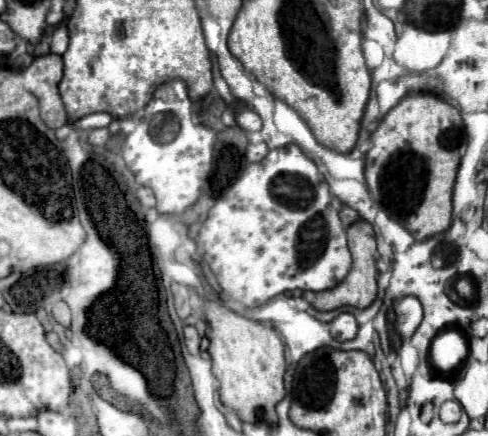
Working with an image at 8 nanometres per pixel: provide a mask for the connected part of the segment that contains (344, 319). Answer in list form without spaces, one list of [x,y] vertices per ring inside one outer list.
[[[341,312],[333,322],[331,322],[331,334],[337,338],[337,340],[351,340],[355,338],[359,326],[357,326],[357,320],[351,312]]]

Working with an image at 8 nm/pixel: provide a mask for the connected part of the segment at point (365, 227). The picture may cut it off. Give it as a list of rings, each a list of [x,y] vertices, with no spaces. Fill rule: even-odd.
[[[359,220],[353,222],[347,228],[347,240],[349,240],[349,250],[353,256],[353,268],[349,270],[347,278],[331,288],[331,290],[323,290],[323,292],[303,292],[303,298],[313,304],[317,310],[335,310],[339,306],[355,306],[355,308],[365,308],[369,306],[375,296],[377,296],[377,266],[375,266],[375,256],[377,256],[377,244],[375,244],[375,232],[373,226],[367,220]]]

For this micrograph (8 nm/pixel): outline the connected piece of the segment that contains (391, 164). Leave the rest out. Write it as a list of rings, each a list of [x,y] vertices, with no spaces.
[[[407,94],[407,96],[403,96],[403,98],[399,100],[397,106],[393,106],[393,108],[385,114],[385,118],[383,118],[383,120],[377,124],[377,128],[371,132],[369,140],[371,140],[373,148],[365,154],[365,182],[367,182],[367,188],[369,188],[371,196],[373,196],[373,200],[379,202],[379,204],[383,204],[383,206],[389,210],[391,216],[395,216],[397,220],[401,220],[401,222],[407,226],[407,230],[413,234],[415,240],[423,240],[423,238],[427,238],[427,236],[445,232],[445,230],[449,228],[449,224],[451,224],[451,194],[453,194],[453,184],[455,184],[457,168],[459,168],[459,162],[461,162],[461,158],[463,158],[463,154],[465,154],[465,130],[463,130],[461,112],[459,112],[455,106],[451,106],[449,102],[445,102],[443,98],[435,96],[435,94],[413,94],[413,96]]]

